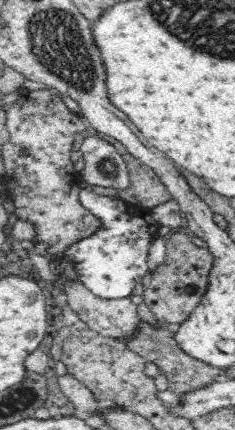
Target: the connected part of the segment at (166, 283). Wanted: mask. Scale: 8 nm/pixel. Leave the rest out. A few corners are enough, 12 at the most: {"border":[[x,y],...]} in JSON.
{"border":[[186,234],[142,297],[158,321],[181,324],[199,306],[214,258]]}

